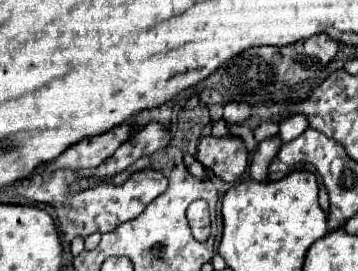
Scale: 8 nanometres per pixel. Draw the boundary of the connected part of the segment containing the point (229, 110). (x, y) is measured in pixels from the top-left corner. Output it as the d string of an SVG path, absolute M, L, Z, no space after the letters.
M232 101L224 107L224 119L228 123L244 123L248 117L252 117L252 109L244 101Z

